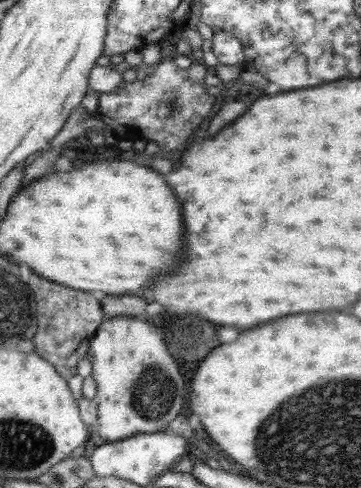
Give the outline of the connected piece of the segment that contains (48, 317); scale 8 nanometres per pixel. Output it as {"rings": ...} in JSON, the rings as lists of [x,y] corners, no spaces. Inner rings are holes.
{"rings":[[[30,273],[30,287],[38,303],[38,328],[32,339],[34,351],[57,366],[67,380],[76,377],[78,363],[89,357],[94,337],[104,321],[104,308],[99,294],[70,289],[60,283],[48,281],[38,273]]]}

